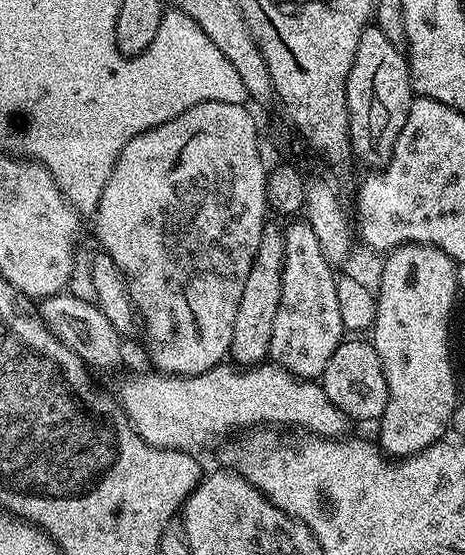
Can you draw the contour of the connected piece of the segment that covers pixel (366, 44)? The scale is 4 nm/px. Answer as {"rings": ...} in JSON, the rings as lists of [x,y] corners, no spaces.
{"rings":[[[369,26],[361,34],[361,42],[357,42],[357,54],[353,58],[353,66],[347,79],[351,150],[356,161],[368,164],[368,169],[371,170],[381,170],[386,166],[393,154],[393,146],[401,134],[401,126],[405,126],[405,118],[409,118],[412,99],[411,71],[407,65],[404,49],[393,46],[393,42],[389,42],[389,38],[385,38],[385,34],[381,34],[379,28]]]}

